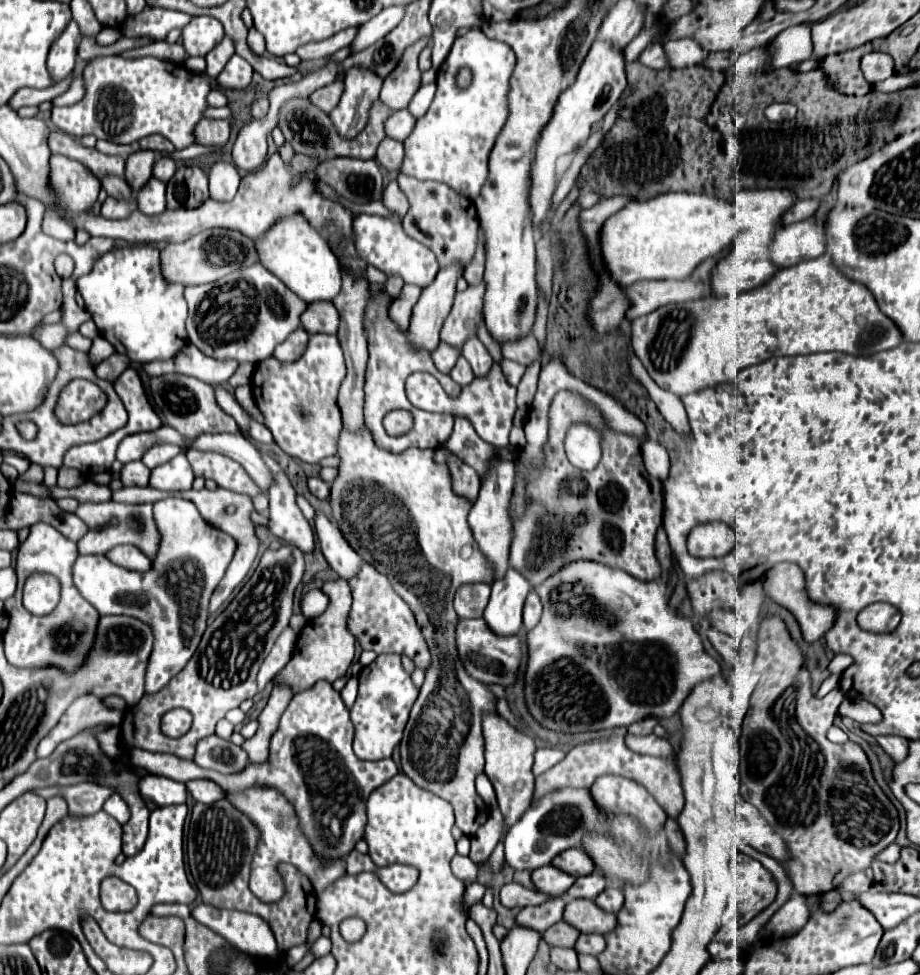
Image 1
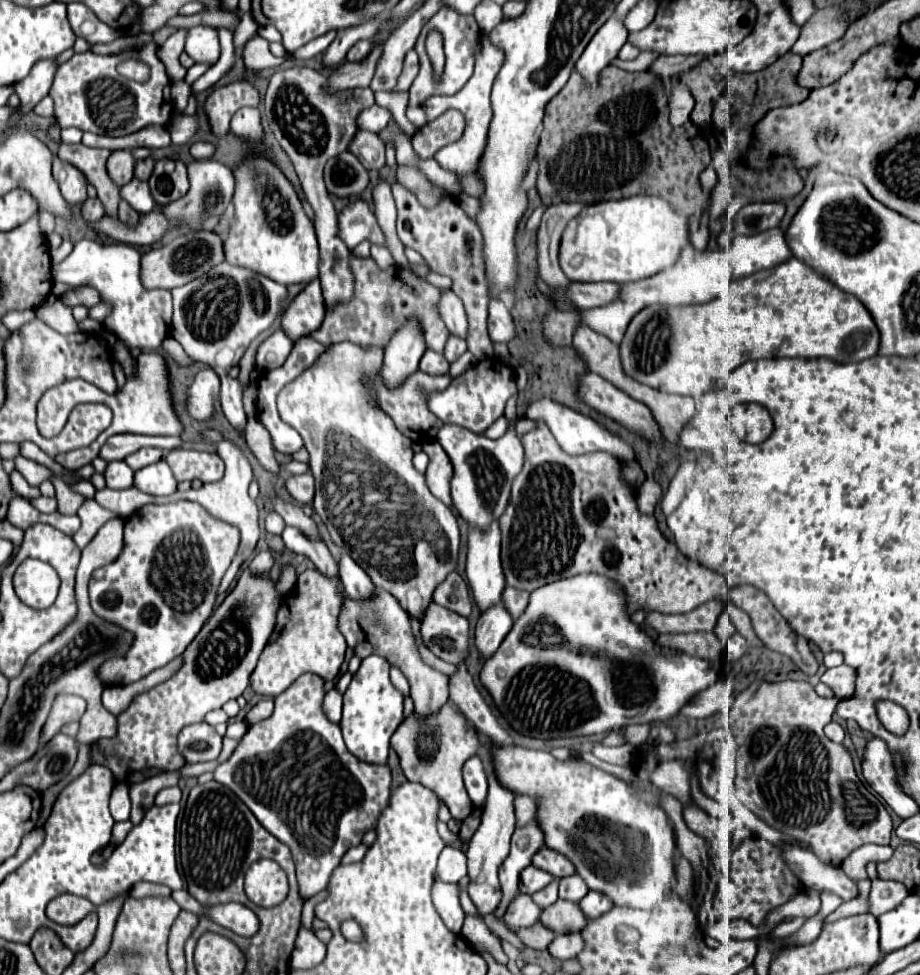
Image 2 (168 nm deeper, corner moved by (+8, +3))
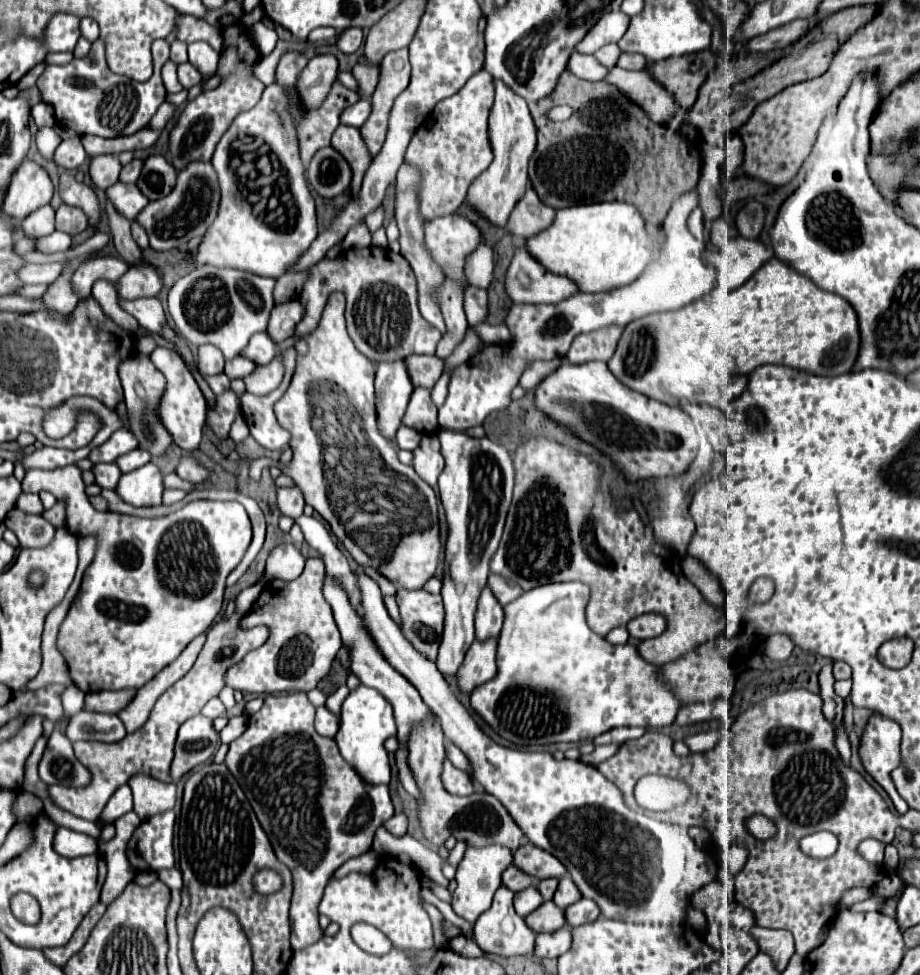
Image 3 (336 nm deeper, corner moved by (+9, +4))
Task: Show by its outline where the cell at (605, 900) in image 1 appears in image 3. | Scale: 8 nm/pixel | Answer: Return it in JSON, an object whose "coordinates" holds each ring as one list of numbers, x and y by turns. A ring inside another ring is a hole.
{"coordinates":[[581,898,573,906,565,908,565,926,567,928,577,928,581,924,597,920,597,916,599,916,599,910,597,910,595,902,591,902,589,898]]}

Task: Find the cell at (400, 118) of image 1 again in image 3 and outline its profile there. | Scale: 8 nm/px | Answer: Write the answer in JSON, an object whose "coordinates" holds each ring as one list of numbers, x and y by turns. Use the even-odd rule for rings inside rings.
{"coordinates":[[357,100,353,106,349,106,349,108,343,110,343,114,341,114,341,124,361,128,363,122,367,120,369,112,371,112,369,100]]}

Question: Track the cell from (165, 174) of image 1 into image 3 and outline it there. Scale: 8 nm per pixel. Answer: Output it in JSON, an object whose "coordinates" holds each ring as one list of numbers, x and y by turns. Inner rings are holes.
{"coordinates":[[131,160,129,164,123,166,123,170,121,170,121,178,119,178,119,180,125,182,125,184,129,184,129,182,137,182,139,172,141,172,141,166,143,166,141,160]]}

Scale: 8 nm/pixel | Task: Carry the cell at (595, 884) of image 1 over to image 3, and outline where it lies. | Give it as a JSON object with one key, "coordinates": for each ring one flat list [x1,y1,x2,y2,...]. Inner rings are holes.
{"coordinates":[[565,874,565,876,561,878,561,882,559,882,559,888,557,888,555,896,553,896,553,902,555,902,559,908,567,908,567,906,571,906,573,902,577,902,579,898,581,898,581,892,577,890,575,882,571,880,571,876]]}

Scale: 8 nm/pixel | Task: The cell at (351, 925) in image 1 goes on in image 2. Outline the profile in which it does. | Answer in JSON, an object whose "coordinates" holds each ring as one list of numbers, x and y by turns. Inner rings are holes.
{"coordinates":[[352,919,342,921,340,931,342,931,342,935,344,935,348,941,360,941,360,939,362,939,362,929,360,929,360,925,358,925,356,921,352,921]]}

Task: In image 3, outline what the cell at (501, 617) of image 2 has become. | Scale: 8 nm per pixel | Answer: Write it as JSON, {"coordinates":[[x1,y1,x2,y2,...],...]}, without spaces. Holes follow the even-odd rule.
{"coordinates":[[475,640,457,672,457,688,463,694,471,694,477,686,489,682,495,676,495,652,497,640]]}

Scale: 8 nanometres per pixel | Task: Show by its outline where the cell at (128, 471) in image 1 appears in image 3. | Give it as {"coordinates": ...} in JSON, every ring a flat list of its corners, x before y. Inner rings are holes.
{"coordinates":[[95,464,91,470,95,474,97,486,101,486,103,490,115,490,115,486,121,478,121,470,117,470,115,464]]}

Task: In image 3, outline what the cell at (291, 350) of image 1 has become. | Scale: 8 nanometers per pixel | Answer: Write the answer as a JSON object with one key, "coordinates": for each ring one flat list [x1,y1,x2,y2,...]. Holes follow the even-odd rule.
{"coordinates":[[261,332,261,334,253,334,249,346,241,352,241,356,249,358,257,366,265,366,275,358,275,352,277,352,277,344,265,332]]}

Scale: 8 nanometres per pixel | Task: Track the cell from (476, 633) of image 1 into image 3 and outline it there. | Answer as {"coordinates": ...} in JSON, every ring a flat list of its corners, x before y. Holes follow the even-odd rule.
{"coordinates":[[397,588,395,598,397,598,401,630,405,638,425,658,435,660,437,650,439,650,441,632,443,632,443,618,445,618,441,596,429,594,425,590]]}

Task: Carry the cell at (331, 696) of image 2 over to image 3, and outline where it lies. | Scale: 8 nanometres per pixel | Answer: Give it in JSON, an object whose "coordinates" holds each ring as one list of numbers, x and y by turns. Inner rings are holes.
{"coordinates":[[325,706,317,708,317,716,315,716,315,730,319,734,325,734,327,738,335,738,337,730,339,730,339,720,335,714,331,714]]}

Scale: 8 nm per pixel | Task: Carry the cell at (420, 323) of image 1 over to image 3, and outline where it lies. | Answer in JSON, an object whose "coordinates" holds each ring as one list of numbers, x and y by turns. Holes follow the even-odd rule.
{"coordinates":[[381,362,377,366,377,376,375,376,377,424,379,424,379,432,385,434,385,438,389,438,391,442,395,442,395,432,403,424,401,418,405,414,405,408,407,408,411,392,413,392,413,384,409,380,409,374,407,374,407,368,405,368,403,362]]}

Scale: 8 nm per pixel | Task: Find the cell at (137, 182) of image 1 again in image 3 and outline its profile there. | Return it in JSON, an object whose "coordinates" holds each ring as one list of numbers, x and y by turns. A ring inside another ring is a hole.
{"coordinates":[[111,154,95,156,89,164,89,176,99,190,107,190,109,186,113,186,119,180,119,172,121,172,121,164]]}

